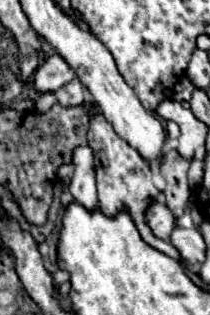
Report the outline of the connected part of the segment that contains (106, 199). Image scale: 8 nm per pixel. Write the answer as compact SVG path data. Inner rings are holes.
M83 101L83 109L89 113L89 133L87 133L87 141L89 141L89 147L95 151L95 171L97 171L97 189L99 189L99 205L103 209L105 215L115 215L117 211L121 209L127 209L143 237L145 243L149 243L151 247L159 249L161 253L185 263L179 255L179 251L171 245L171 243L165 243L161 241L159 237L155 237L149 229L149 225L145 223L145 209L147 205L151 205L151 197L157 197L159 191L155 189L153 185L153 179L151 179L151 167L149 163L127 143L123 141L115 131L113 127L105 121L105 117L99 113L97 105L91 103L91 101Z

